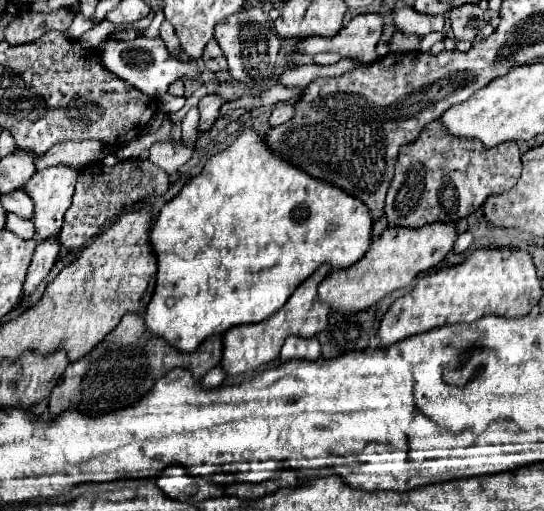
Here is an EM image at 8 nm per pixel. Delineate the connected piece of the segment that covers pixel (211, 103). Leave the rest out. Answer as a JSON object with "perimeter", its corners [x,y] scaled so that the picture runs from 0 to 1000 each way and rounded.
{"perimeter":[[[379,186],[379,190],[368,194],[364,202],[368,221],[366,256],[379,258],[393,245],[397,225],[401,225],[401,213],[404,213],[404,205],[408,205],[412,198],[415,198],[415,194],[408,194],[408,190],[401,190],[401,186]]]}

